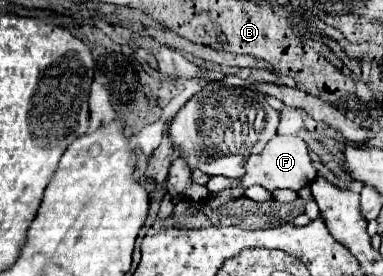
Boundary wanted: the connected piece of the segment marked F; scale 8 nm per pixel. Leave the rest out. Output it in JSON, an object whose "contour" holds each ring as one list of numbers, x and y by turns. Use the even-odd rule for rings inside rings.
{"contour":[[274,136,262,154,258,156,250,156,246,160,246,174,240,178,242,188,260,184,266,190,274,192,276,188,290,188,290,190,300,190,304,186,308,186,314,178,316,178,316,168,314,162,310,158,308,152,308,144,300,138,300,136]]}

